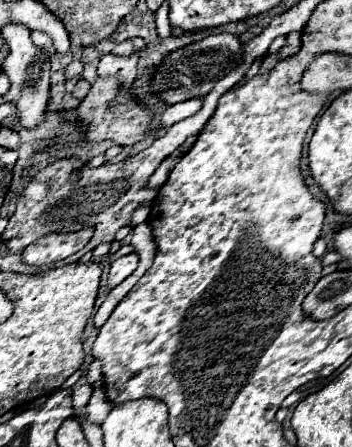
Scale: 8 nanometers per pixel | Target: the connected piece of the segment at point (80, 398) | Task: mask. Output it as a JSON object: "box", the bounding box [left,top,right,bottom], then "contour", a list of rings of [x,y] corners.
{"box":[72,383,92,409],"contour":[[[86,383],[86,385],[80,385],[80,387],[74,387],[74,389],[72,389],[74,409],[82,409],[82,407],[86,407],[90,395],[92,395],[92,387],[90,387],[88,383]]]}

